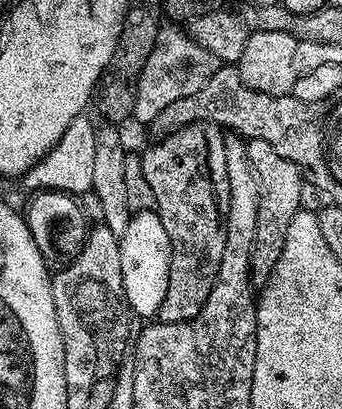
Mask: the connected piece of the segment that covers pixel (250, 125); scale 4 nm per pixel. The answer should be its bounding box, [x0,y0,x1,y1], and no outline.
[149,65,297,141]

